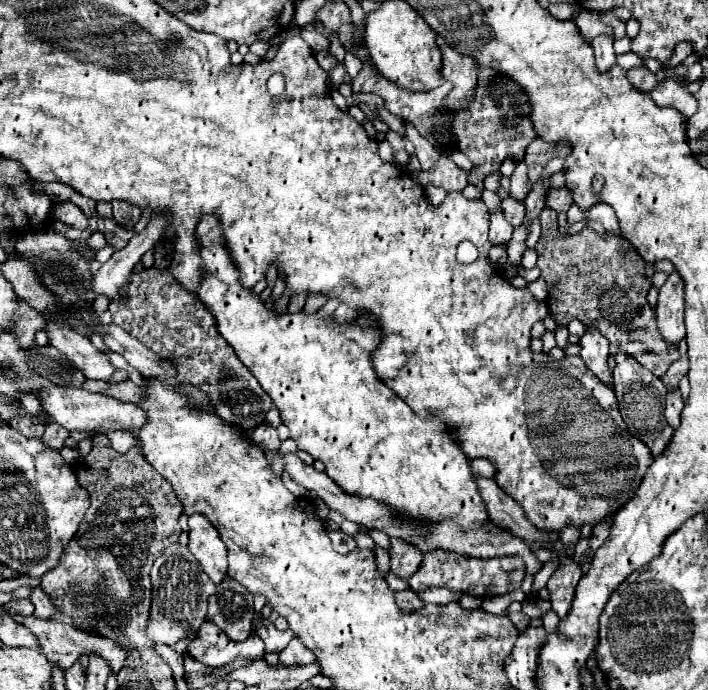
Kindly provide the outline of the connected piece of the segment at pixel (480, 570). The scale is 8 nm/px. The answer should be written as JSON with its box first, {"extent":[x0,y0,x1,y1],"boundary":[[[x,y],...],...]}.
{"extent":[408,551,526,597],"boundary":[[[428,551],[418,567],[418,571],[408,579],[410,589],[424,591],[432,587],[446,587],[458,593],[468,593],[474,597],[494,597],[504,595],[516,587],[520,587],[526,575],[524,561],[518,557],[502,557],[502,559],[478,559],[478,557],[464,557],[452,555],[450,551]]]}

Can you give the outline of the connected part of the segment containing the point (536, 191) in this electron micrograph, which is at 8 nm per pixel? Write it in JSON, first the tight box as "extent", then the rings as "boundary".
{"extent":[524,177,552,217],"boundary":[[[542,177],[542,179],[538,179],[532,185],[532,191],[526,197],[526,201],[524,201],[524,205],[526,205],[526,217],[538,217],[540,215],[540,211],[546,207],[546,197],[548,197],[550,189],[552,189],[550,177]]]}

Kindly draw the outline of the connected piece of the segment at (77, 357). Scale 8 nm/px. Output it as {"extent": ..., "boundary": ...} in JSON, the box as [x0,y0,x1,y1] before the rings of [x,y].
{"extent":[44,321,114,379],"boundary":[[[48,321],[44,327],[50,345],[64,353],[88,379],[108,379],[114,373],[112,363],[104,353],[100,353],[84,335],[76,333],[68,325],[58,325]]]}

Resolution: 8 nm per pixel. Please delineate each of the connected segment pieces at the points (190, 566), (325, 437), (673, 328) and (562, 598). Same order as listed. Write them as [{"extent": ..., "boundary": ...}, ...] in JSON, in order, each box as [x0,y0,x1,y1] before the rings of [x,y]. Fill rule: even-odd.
[{"extent":[148,543,216,645],"boundary":[[[174,543],[166,547],[162,555],[156,559],[152,577],[152,611],[148,619],[148,637],[154,643],[172,645],[182,639],[188,631],[200,629],[208,609],[208,597],[216,593],[216,585],[202,571],[198,559],[190,553],[188,547]]]},{"extent":[196,215,488,527],"boundary":[[[204,215],[196,225],[196,239],[200,243],[200,273],[202,283],[198,297],[206,309],[214,315],[218,333],[234,347],[238,359],[254,373],[260,387],[270,395],[276,409],[280,411],[282,423],[290,429],[290,439],[296,441],[298,449],[310,453],[316,461],[326,465],[328,477],[332,477],[350,495],[372,497],[382,501],[408,519],[438,523],[444,519],[456,519],[462,527],[470,523],[488,521],[484,501],[472,483],[470,465],[458,443],[450,437],[448,427],[438,417],[418,417],[384,381],[372,367],[372,351],[380,347],[378,327],[358,327],[354,321],[336,323],[330,317],[306,315],[306,313],[276,313],[254,295],[252,289],[240,285],[240,275],[232,255],[224,241],[222,221],[216,215]]]},{"extent":[656,271,684,345],"boundary":[[[674,271],[668,281],[660,289],[660,297],[656,303],[656,321],[660,335],[666,343],[678,345],[684,339],[684,281]]]},{"extent":[546,555,582,619],"boundary":[[[564,555],[558,559],[558,569],[548,579],[546,589],[550,593],[552,609],[558,613],[560,619],[568,615],[568,609],[572,607],[572,599],[580,577],[582,577],[582,569],[578,563],[572,561],[570,555]]]}]

